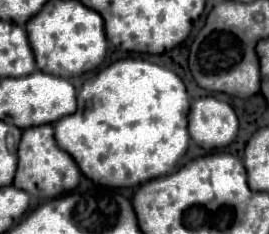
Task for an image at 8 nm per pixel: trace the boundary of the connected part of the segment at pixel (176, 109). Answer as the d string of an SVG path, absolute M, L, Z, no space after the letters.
M119 59L104 69L98 70L87 80L79 93L79 101L91 101L77 109L77 113L63 117L55 123L55 141L75 161L85 177L97 185L109 187L135 187L153 177L167 175L175 163L183 157L189 145L187 113L189 95L172 70L145 59Z

